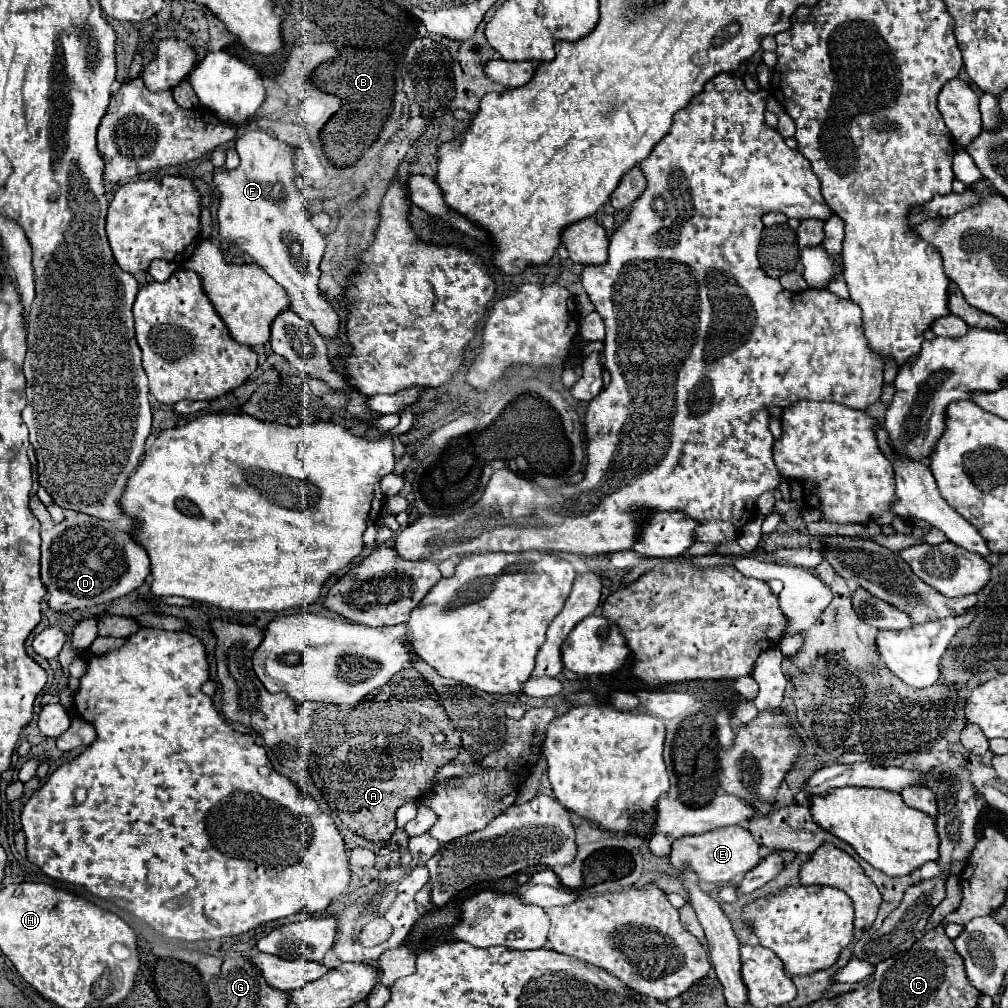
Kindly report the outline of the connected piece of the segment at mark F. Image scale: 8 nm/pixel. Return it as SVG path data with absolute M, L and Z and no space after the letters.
M249 130L235 142L235 150L241 158L239 168L223 170L215 174L215 186L221 192L221 206L217 212L219 234L229 244L237 244L243 252L247 252L267 274L273 276L277 284L283 286L287 298L291 300L291 308L307 322L311 322L321 336L335 336L339 328L339 316L333 312L331 304L319 292L319 262L325 250L325 238L313 224L309 222L309 212L305 208L305 196L295 186L295 148L269 136L263 130Z

